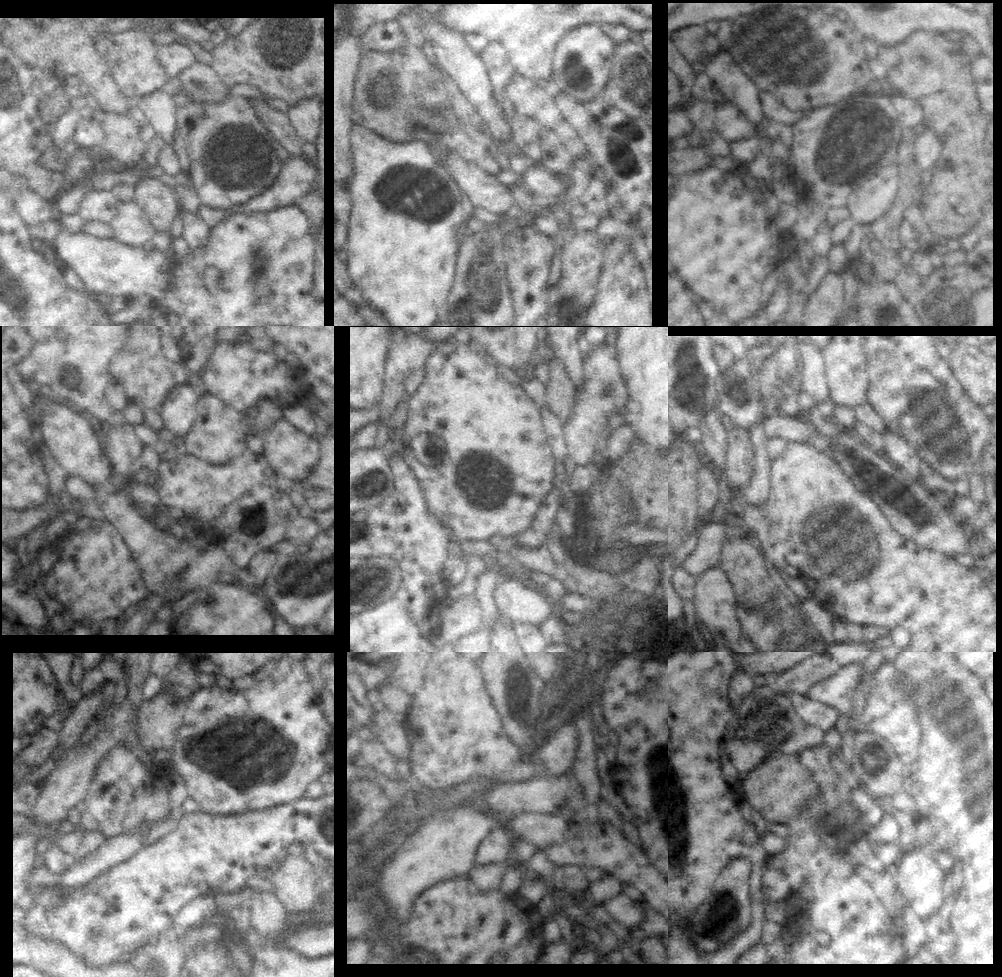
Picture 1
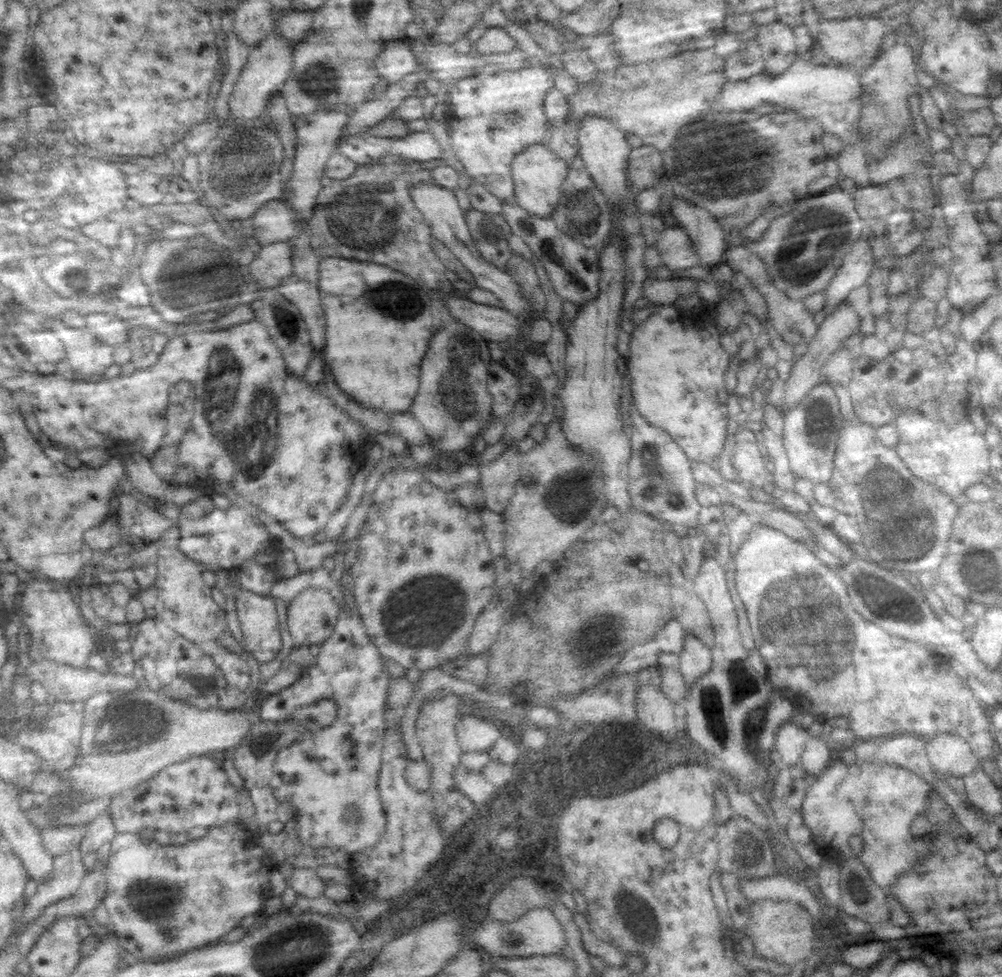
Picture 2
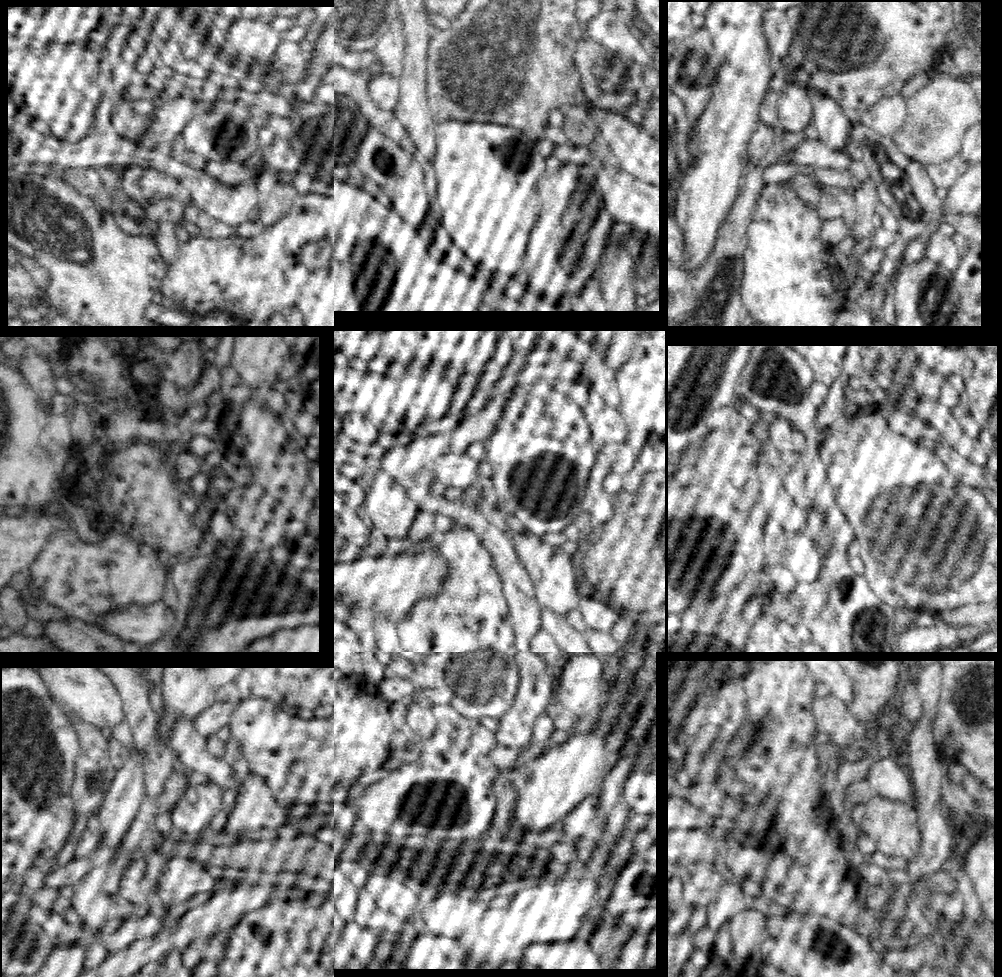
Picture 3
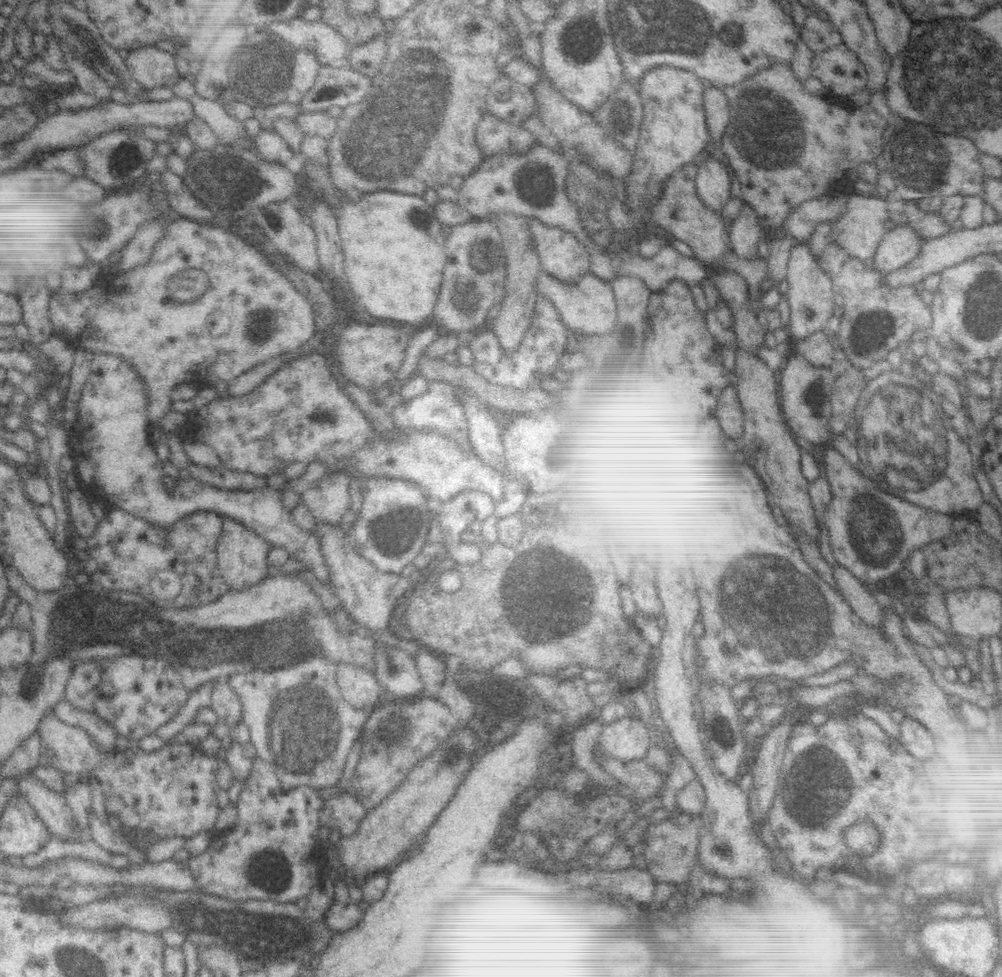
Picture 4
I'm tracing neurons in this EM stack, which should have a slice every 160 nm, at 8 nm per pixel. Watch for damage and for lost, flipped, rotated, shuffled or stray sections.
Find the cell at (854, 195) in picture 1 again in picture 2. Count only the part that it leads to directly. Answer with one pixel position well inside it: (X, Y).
(854, 270)

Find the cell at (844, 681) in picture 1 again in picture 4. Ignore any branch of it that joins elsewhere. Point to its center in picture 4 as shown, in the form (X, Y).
(852, 769)

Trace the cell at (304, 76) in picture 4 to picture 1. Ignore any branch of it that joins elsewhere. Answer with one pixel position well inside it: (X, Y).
(306, 116)

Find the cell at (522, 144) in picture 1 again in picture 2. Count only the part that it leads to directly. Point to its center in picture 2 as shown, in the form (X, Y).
(489, 231)

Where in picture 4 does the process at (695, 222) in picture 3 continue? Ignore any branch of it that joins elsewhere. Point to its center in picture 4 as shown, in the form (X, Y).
(674, 130)

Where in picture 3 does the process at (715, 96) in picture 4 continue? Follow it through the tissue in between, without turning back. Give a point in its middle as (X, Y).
(778, 32)

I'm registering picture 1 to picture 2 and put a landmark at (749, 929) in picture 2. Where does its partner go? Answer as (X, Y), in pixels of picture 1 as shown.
(766, 800)

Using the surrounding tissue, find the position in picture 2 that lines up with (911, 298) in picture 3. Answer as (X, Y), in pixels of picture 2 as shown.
(806, 417)

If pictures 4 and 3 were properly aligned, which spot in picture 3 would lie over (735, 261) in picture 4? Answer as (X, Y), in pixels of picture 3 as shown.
(834, 176)

